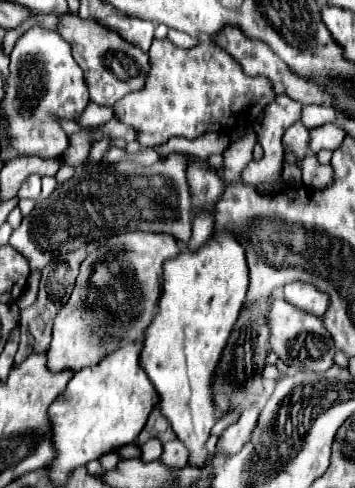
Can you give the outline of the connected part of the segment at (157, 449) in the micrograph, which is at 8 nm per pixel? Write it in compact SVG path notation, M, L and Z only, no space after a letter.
M148 440L146 444L140 444L140 450L142 450L142 460L144 460L144 462L160 460L162 442L160 442L160 440Z

